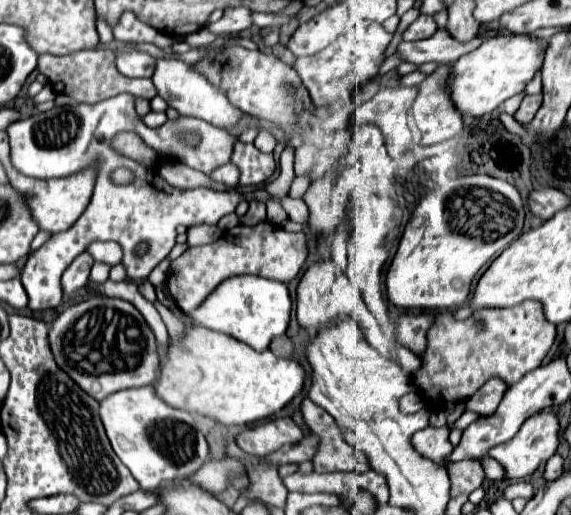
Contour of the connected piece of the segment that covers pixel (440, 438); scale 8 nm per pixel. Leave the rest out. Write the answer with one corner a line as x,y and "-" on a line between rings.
428,426
412,436
412,444
422,456
430,458
436,464
448,466
446,456
452,452
452,444
448,440
448,434
450,434
448,426
442,426
442,428

